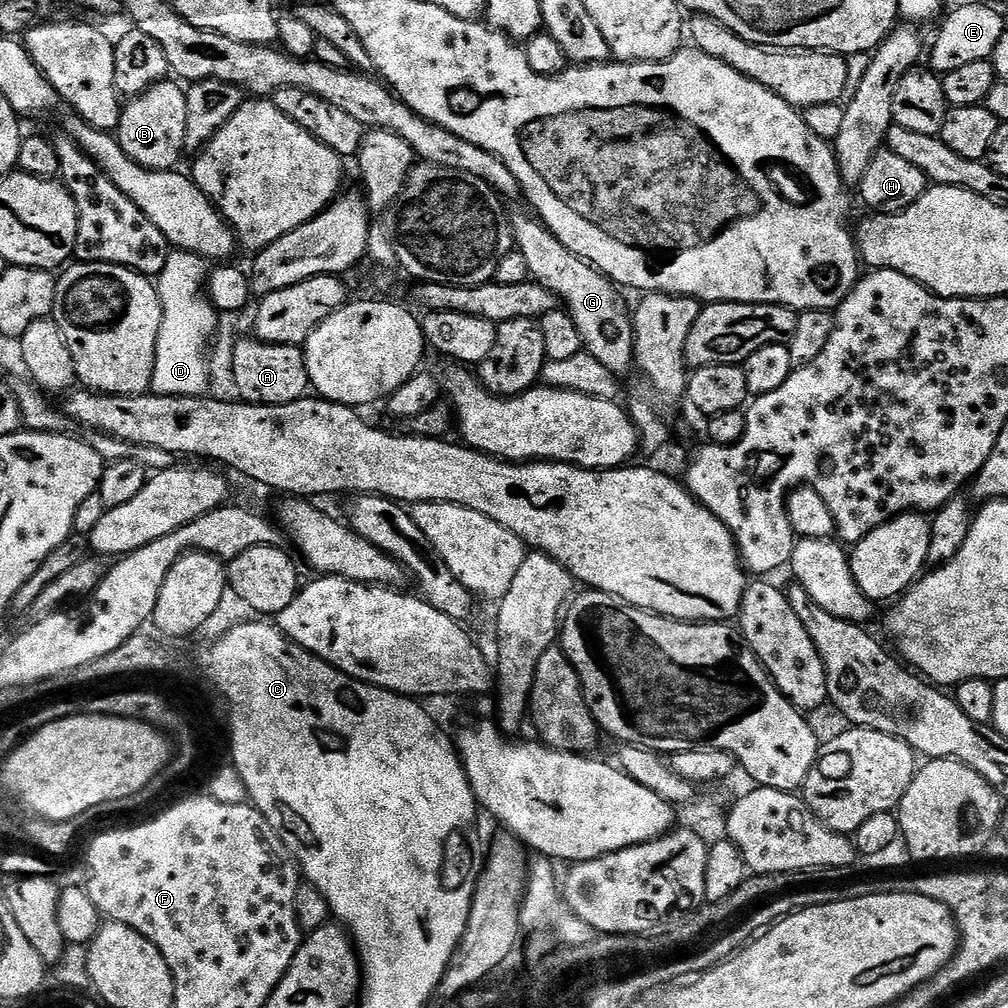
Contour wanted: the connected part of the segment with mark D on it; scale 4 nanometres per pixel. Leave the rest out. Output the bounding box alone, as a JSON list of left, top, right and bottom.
[151,250,221,396]

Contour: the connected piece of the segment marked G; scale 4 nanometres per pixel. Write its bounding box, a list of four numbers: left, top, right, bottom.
[511,215,634,374]

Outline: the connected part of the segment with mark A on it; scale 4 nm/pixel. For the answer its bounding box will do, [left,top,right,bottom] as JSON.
[232,340,309,404]

